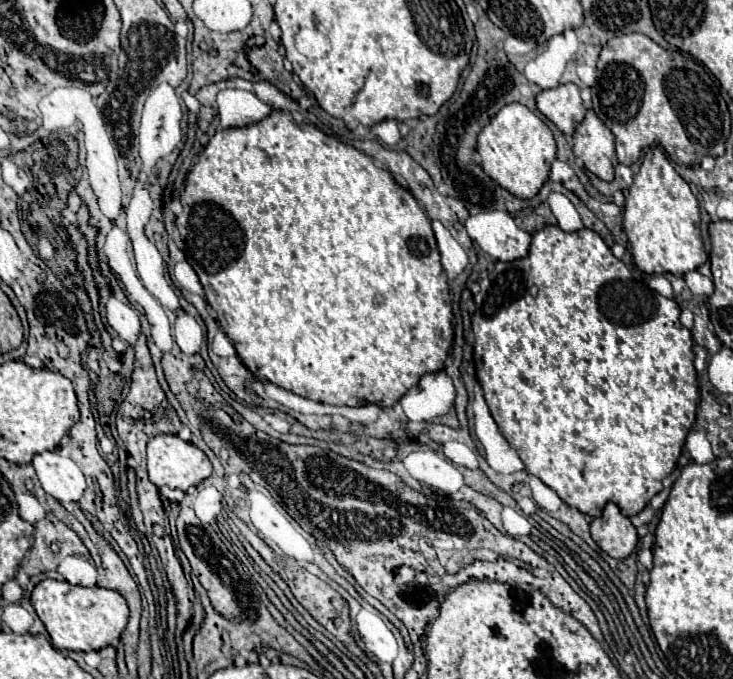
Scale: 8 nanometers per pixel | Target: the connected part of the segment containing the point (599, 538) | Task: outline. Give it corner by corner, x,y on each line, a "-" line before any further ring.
606,504
602,516
594,518
590,524
592,540
612,558
622,560
632,554
638,542
636,528
618,510
616,504

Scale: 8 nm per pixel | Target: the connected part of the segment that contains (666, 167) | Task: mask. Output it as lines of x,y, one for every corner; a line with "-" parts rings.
650,148
642,160
624,206
624,232
632,246
632,258
638,270
646,274
682,276
700,268
708,254
700,238
700,210
684,178
672,168
662,148

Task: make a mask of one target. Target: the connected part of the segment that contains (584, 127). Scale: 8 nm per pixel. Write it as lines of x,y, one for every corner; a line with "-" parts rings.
588,112
582,124
574,132
574,156
582,158
584,168
596,174
604,182
614,180
614,136
602,124
602,120

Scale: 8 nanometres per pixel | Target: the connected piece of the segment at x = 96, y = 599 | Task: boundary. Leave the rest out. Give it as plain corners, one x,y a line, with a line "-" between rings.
46,578
38,582
32,592
32,606
38,618
44,622
54,648
58,650
100,650
118,640
128,622
126,600
116,590
100,586
72,586
66,580
58,582

